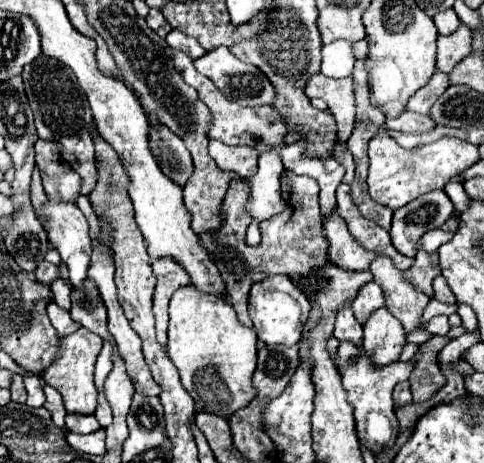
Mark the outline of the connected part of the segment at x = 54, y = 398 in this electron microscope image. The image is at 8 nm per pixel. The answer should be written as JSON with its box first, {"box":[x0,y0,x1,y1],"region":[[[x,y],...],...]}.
{"box":[43,385,67,429],"region":[[[45,385],[45,387],[43,387],[43,391],[45,391],[45,397],[47,397],[47,401],[45,401],[45,405],[43,405],[43,407],[51,411],[55,425],[63,429],[63,427],[65,427],[63,417],[67,415],[67,411],[65,411],[65,407],[63,407],[63,399],[61,399],[59,391],[55,391],[55,389],[53,389],[53,387],[49,387],[49,385]]]}

